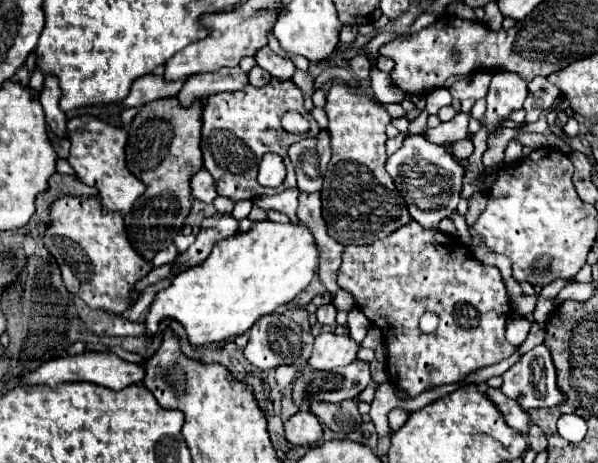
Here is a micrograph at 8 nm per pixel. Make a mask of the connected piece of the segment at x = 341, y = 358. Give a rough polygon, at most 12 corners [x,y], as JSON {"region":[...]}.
{"region":[[334,332],[316,336],[308,364],[332,370],[356,360],[358,344]]}

